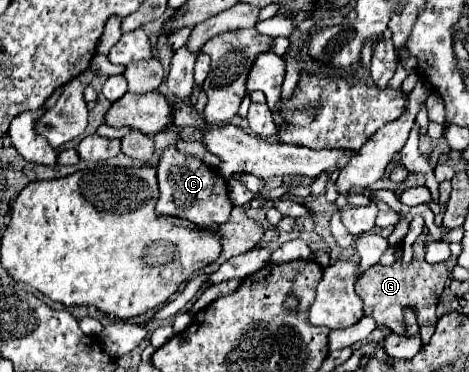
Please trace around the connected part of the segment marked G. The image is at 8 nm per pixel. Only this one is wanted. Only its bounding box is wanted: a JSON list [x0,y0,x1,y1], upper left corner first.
[356,236,448,346]

